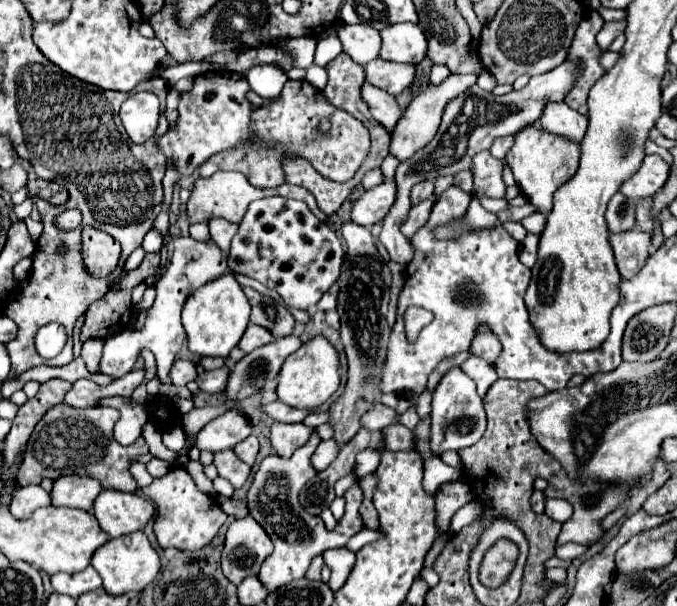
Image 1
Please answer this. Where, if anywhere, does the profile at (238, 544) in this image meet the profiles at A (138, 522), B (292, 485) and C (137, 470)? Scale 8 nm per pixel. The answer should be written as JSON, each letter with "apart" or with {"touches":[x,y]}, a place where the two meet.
{"A":"apart","B":{"touches":[267,535]},"C":"apart"}

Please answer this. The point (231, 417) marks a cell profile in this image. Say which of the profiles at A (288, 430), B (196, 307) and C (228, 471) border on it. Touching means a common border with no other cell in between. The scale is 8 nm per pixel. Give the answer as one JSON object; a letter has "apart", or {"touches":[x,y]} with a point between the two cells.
{"A":"apart","B":"apart","C":{"touches":[223,449]}}

